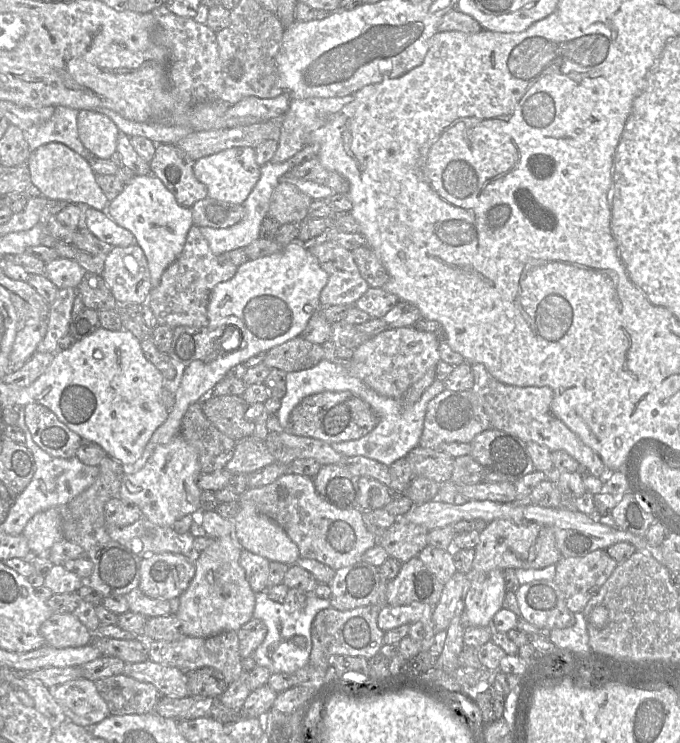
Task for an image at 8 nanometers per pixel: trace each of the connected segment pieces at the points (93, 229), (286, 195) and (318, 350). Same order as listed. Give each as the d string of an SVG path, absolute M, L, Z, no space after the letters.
M84 208L82 226L87 228L99 240L112 247L128 247L135 243L133 234L116 224L106 211Z
M282 181L274 189L268 216L275 219L280 226L301 223L308 215L312 199L291 183Z
M295 337L266 353L264 364L286 373L310 369L324 359L322 345Z

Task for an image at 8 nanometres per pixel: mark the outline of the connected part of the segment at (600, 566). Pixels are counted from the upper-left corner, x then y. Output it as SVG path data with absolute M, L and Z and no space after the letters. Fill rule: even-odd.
M598 549L584 556L562 557L556 563L553 579L572 613L583 613L589 600L611 576L618 563L606 550Z

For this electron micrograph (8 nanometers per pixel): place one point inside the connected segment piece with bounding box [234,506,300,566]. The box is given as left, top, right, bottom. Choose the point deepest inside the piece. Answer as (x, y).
(256, 533)

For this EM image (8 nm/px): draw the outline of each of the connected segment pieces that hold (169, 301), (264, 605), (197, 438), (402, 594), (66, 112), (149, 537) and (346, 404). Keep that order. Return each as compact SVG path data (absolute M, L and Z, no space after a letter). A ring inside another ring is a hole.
M193 225L188 231L183 251L163 272L159 285L151 290L146 304L152 310L158 325L173 329L179 326L207 327L207 308L212 289L217 284L230 280L237 268L233 264L220 263L200 227Z
M265 591L255 593L253 617L265 624L267 634L251 657L256 661L257 665L268 668L271 674L291 674L303 668L309 663L312 649L311 626L313 620L319 611L329 607L331 607L329 599L318 598L311 594L308 595L304 609L292 612L287 611L283 603L271 600Z
M202 402L189 406L182 418L179 436L197 452L203 473L225 468L235 450L236 441L220 432L205 417Z
M418 558L401 564L397 576L386 585L386 604L409 605L413 602L435 606L444 584Z
M56 106L52 117L47 122L25 129L23 134L30 151L50 142L59 142L88 161L93 155L80 141L77 124L78 113L79 111L69 107Z
M145 517L134 523L116 527L106 524L106 531L110 538L139 557L164 552L194 555L194 536L188 531L179 534L172 527L161 527Z
M350 391L322 392L304 398L290 413L287 429L291 434L322 440L329 444L357 440L378 423L372 407Z

